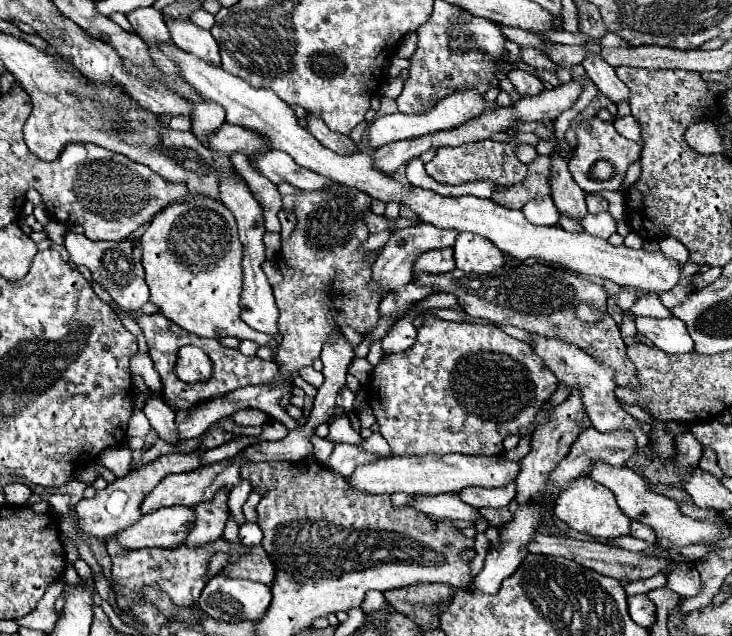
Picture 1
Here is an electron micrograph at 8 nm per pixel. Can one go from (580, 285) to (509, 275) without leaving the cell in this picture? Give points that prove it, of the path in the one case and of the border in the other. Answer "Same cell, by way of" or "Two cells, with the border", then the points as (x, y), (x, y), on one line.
Same cell, by way of (566, 279)

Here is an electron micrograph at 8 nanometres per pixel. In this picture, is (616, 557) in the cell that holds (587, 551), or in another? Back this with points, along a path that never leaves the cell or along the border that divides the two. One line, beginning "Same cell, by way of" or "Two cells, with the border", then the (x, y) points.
Same cell, by way of (601, 555)

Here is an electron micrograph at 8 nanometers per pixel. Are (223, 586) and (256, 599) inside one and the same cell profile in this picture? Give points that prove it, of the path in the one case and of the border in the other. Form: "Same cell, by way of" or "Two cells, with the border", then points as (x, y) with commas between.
Same cell, by way of (240, 593)

